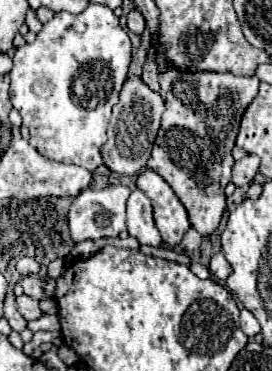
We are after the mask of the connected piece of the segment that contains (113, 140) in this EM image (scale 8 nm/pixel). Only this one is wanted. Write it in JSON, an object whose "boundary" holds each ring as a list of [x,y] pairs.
{"boundary":[[[132,77],[126,81],[124,89],[120,91],[118,105],[112,109],[112,119],[108,125],[108,141],[102,147],[104,165],[112,173],[118,173],[120,177],[132,177],[146,167],[160,127],[162,113],[164,113],[164,101],[158,93],[150,91],[140,77]]]}

